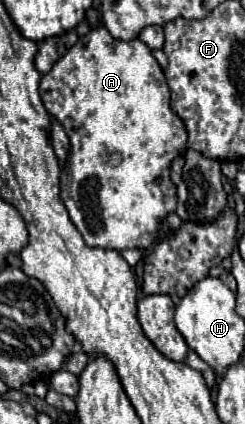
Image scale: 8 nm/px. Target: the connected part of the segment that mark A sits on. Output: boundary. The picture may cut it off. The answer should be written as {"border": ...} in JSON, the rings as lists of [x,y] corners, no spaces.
{"border":[[[102,26],[90,30],[86,36],[82,36],[68,52],[66,56],[62,56],[48,74],[44,74],[42,78],[42,84],[40,84],[40,96],[42,96],[42,102],[48,110],[48,114],[58,120],[64,128],[64,132],[68,134],[70,138],[70,156],[68,156],[68,162],[64,166],[64,174],[61,175],[61,192],[62,198],[74,226],[78,228],[78,232],[84,236],[86,244],[88,246],[100,246],[100,248],[114,248],[118,252],[122,250],[128,250],[128,248],[142,248],[142,246],[152,246],[154,244],[154,236],[158,232],[158,226],[160,226],[160,220],[168,214],[168,212],[174,212],[177,207],[177,195],[176,186],[170,179],[170,164],[176,156],[184,154],[186,152],[186,128],[184,128],[184,122],[172,112],[170,108],[170,88],[164,80],[164,72],[162,68],[158,66],[158,62],[154,60],[152,56],[152,50],[146,48],[146,44],[142,44],[142,40],[130,40],[130,42],[122,42],[122,40],[116,40],[108,34],[108,30]]]}

